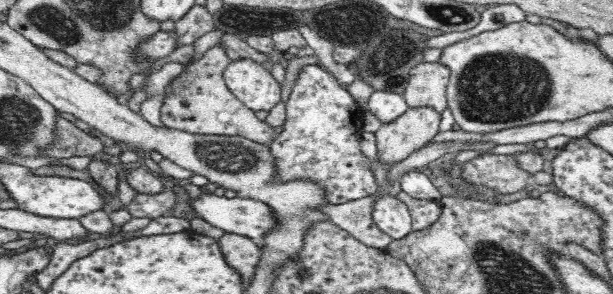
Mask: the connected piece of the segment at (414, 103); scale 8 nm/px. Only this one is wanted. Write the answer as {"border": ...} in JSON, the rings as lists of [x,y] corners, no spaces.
{"border":[[[440,61],[423,62],[410,71],[403,96],[408,107],[431,107],[442,113],[448,106],[446,87],[450,80],[450,69]]]}

